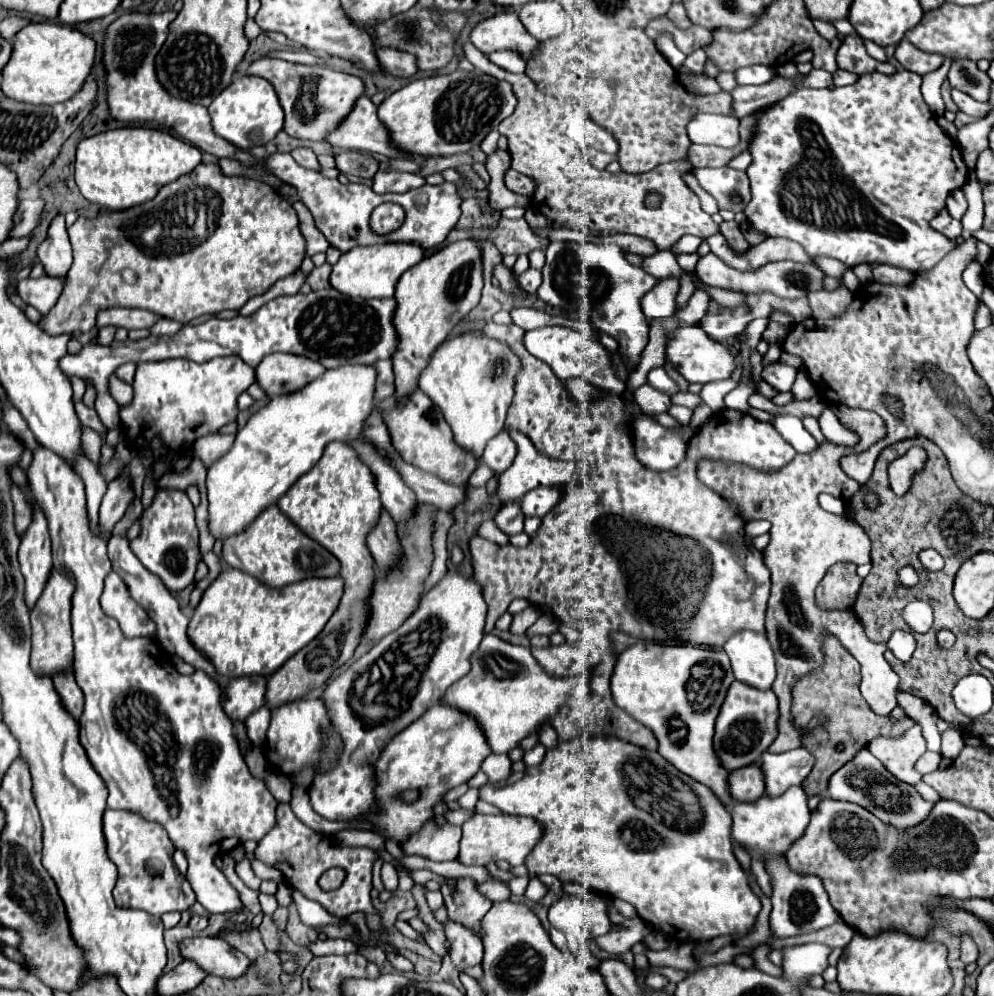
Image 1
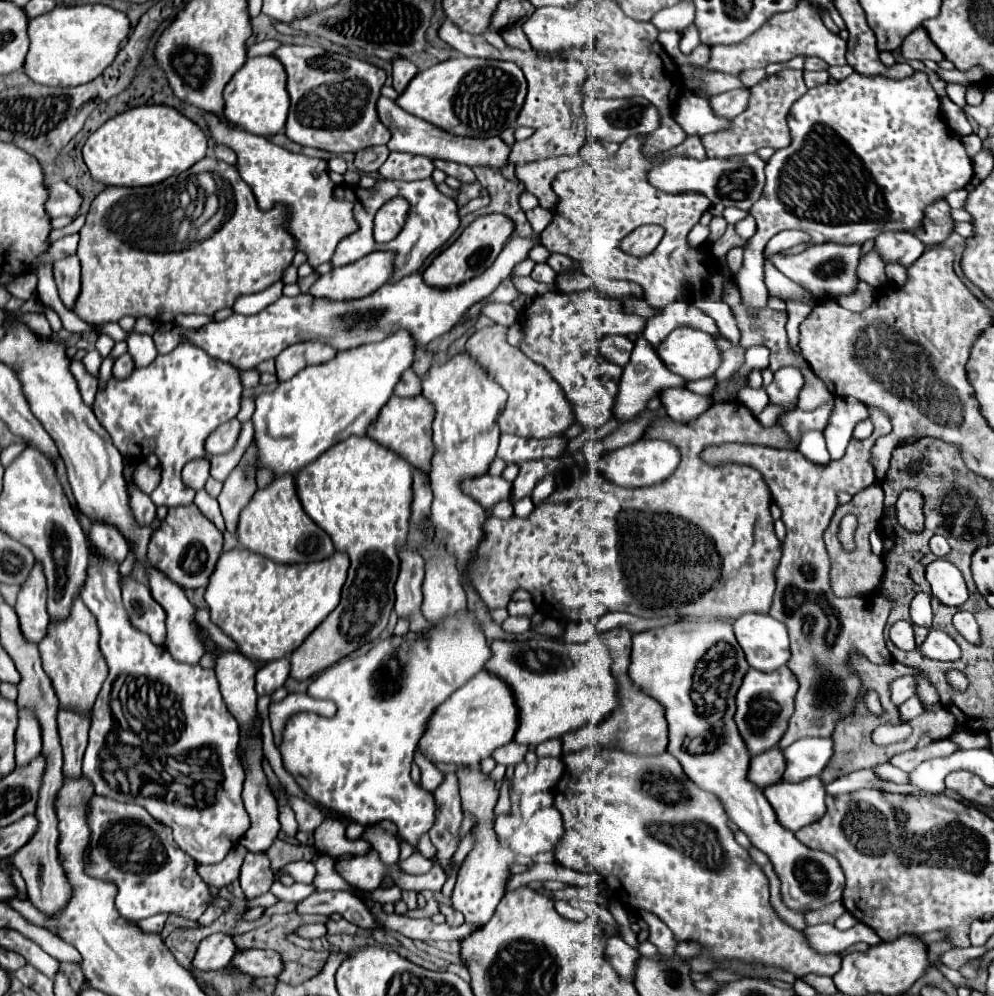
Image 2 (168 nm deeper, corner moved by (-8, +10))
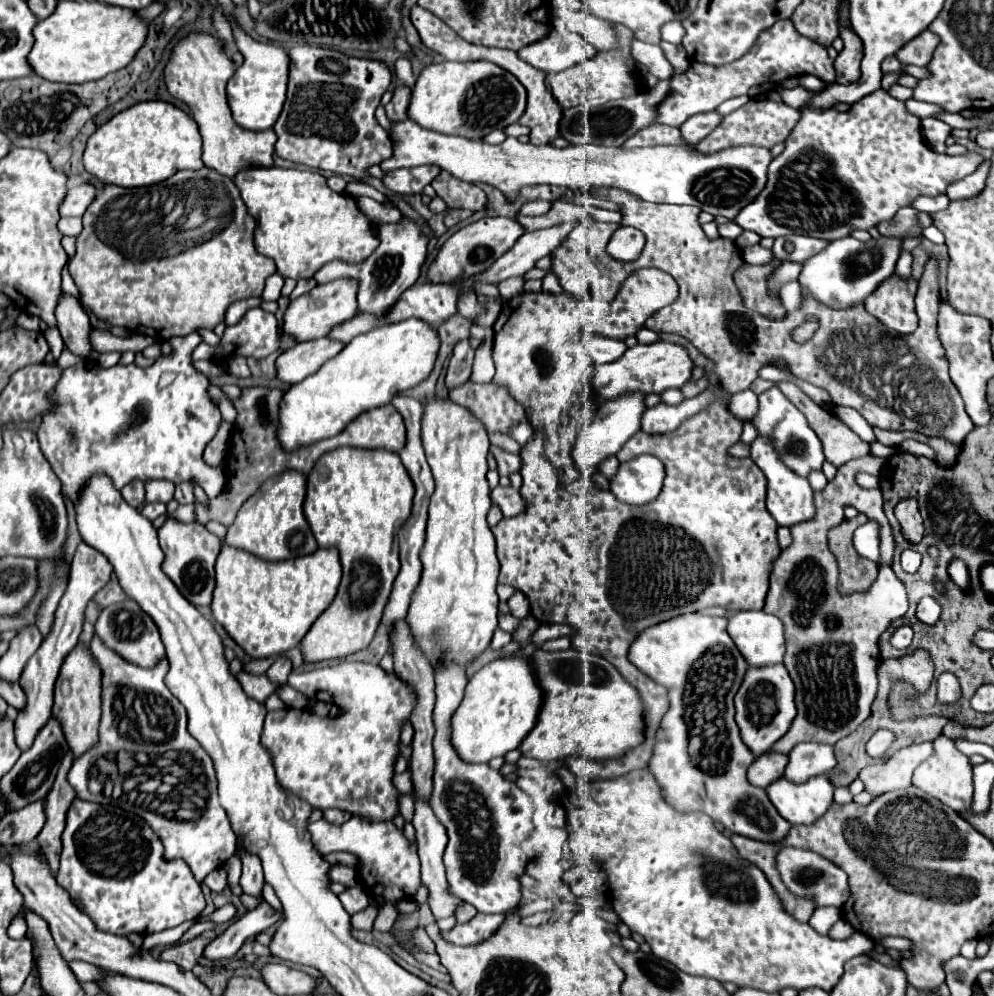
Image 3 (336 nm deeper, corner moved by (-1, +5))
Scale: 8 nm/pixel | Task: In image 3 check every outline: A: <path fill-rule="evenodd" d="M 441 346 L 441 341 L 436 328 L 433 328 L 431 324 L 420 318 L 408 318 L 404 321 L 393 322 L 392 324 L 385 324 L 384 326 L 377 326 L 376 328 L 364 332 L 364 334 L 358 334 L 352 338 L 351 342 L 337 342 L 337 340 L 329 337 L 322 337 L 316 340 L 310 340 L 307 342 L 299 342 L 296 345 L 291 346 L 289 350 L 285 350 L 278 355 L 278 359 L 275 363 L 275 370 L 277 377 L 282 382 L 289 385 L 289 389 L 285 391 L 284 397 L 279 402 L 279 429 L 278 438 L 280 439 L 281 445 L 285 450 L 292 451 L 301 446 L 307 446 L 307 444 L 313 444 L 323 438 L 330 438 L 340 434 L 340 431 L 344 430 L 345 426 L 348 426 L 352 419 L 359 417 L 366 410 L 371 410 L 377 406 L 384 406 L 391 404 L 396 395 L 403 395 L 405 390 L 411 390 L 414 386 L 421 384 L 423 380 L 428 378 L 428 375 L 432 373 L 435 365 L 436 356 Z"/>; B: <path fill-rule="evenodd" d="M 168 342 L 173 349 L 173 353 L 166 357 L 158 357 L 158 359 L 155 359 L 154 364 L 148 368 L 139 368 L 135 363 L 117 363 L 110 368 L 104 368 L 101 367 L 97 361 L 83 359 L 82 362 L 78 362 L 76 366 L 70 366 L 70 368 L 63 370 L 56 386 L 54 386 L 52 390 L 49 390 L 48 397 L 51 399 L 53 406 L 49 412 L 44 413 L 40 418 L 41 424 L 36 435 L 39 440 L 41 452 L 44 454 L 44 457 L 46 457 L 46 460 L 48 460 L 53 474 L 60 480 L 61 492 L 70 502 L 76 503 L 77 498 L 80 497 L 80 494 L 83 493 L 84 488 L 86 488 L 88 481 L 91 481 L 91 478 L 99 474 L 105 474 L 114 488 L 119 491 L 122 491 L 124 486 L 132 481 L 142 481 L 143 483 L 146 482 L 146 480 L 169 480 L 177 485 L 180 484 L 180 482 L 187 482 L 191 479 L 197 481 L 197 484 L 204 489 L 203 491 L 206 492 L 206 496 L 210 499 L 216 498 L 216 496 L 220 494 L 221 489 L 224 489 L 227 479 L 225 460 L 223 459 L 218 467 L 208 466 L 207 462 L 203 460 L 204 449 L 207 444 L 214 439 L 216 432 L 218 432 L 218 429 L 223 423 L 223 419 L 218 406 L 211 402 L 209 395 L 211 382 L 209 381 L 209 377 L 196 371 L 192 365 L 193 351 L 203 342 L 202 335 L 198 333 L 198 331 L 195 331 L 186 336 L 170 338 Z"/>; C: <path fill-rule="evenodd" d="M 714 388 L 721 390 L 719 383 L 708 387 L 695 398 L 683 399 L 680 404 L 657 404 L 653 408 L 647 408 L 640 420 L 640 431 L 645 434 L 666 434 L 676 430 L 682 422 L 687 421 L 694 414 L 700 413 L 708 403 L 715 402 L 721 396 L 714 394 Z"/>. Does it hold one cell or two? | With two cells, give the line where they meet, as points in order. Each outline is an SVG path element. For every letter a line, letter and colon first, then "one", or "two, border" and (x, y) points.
A: two, border (346, 343), (343, 348), (316, 371), (302, 381), (289, 385)
B: one
C: one

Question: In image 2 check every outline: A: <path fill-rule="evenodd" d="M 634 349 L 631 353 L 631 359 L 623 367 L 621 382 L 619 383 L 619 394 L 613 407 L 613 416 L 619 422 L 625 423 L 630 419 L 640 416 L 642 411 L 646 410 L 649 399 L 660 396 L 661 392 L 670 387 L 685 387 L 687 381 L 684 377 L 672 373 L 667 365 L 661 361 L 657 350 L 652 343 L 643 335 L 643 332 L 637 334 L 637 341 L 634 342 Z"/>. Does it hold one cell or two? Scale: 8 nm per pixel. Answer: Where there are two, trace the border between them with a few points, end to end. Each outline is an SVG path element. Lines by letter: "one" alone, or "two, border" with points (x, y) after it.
A: one

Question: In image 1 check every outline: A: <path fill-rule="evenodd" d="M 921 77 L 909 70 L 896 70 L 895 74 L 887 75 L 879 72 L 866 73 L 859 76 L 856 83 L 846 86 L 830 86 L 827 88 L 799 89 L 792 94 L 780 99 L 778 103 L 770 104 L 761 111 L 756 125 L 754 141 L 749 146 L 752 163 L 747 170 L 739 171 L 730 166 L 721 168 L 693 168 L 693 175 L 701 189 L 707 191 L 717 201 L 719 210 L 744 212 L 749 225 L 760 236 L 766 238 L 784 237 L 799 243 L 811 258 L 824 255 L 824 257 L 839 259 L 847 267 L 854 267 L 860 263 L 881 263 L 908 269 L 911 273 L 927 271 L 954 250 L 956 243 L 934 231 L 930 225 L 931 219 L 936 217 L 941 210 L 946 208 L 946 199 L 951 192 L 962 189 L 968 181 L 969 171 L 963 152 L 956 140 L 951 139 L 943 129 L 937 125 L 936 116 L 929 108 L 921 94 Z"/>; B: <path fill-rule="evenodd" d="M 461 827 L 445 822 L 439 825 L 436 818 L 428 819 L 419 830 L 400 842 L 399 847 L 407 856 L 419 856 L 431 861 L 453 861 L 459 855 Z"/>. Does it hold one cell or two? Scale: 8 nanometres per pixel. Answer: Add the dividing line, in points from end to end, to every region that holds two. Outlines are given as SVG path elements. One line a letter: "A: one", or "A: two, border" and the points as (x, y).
A: two, border (746, 171), (751, 198), (744, 207), (744, 211)
B: one

